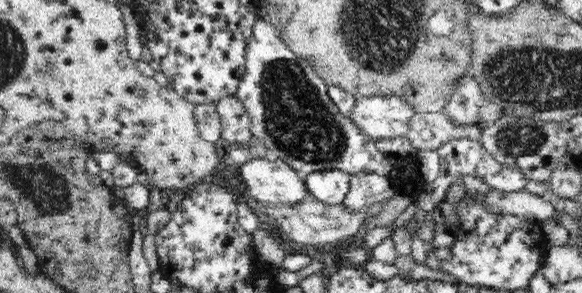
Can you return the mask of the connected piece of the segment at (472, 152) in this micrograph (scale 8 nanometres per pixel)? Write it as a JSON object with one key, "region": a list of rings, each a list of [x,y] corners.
{"region":[[[456,138],[446,142],[438,148],[437,153],[440,155],[440,172],[434,182],[426,185],[425,192],[418,196],[418,205],[426,211],[435,210],[442,202],[444,194],[449,186],[462,183],[460,177],[465,178],[483,178],[487,184],[491,185],[496,191],[513,193],[524,190],[527,183],[525,177],[519,170],[509,169],[507,166],[500,164],[479,141],[473,139]]]}

